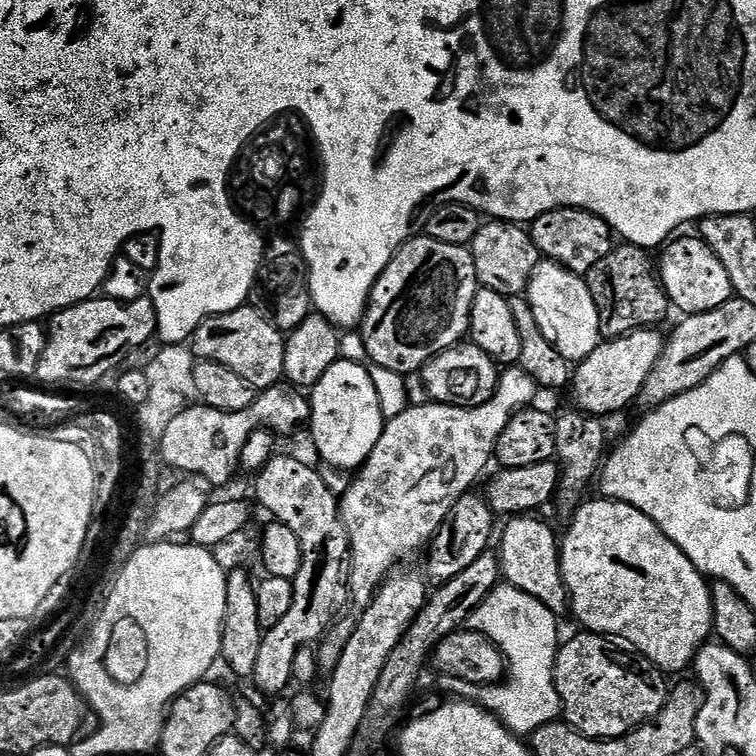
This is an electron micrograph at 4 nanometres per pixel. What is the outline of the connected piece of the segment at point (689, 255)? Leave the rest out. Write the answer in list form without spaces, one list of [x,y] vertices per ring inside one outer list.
[[[699,235],[683,236],[673,239],[663,249],[664,257],[659,257],[658,260],[658,279],[668,293],[671,303],[675,307],[677,304],[682,310],[681,313],[693,316],[722,306],[733,299],[734,291],[726,266],[722,266],[711,246]]]

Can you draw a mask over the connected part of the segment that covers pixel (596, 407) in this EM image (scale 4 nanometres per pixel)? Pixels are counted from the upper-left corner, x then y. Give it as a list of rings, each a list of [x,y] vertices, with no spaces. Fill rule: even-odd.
[[[639,328],[629,336],[605,339],[585,360],[575,365],[570,389],[583,411],[601,418],[608,418],[611,412],[635,405],[640,391],[664,353],[665,337],[660,337],[652,328]]]

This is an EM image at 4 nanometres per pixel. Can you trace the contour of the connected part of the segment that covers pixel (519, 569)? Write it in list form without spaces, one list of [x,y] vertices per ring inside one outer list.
[[[520,514],[504,528],[504,537],[500,540],[500,561],[502,576],[512,587],[530,594],[542,602],[553,614],[567,613],[570,608],[568,587],[560,565],[560,546],[558,532],[544,520],[535,520],[532,514]]]

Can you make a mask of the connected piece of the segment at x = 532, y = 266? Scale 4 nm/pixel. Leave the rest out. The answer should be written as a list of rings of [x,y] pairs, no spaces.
[[[497,219],[481,223],[478,234],[470,245],[470,251],[474,258],[477,281],[483,287],[509,298],[516,298],[519,292],[520,295],[527,293],[528,283],[542,259],[527,227]]]

